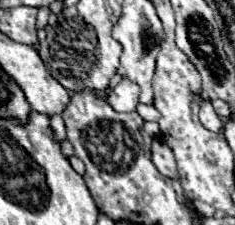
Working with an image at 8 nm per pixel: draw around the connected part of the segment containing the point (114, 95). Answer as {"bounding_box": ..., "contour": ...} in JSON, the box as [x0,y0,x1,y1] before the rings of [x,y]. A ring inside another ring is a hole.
{"bounding_box":[107,76,139,112],"contour":[[[123,76],[121,82],[109,92],[107,102],[119,112],[131,112],[139,104],[139,86],[131,82],[127,76]]]}

